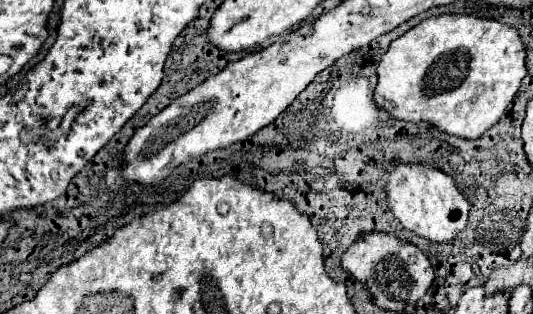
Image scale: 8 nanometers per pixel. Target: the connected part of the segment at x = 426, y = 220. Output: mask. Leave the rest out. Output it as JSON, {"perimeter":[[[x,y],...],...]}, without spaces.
{"perimeter":[[[392,161],[386,175],[388,203],[404,229],[424,237],[432,243],[454,243],[460,231],[468,225],[470,203],[456,189],[454,179],[428,163],[400,163]]]}

